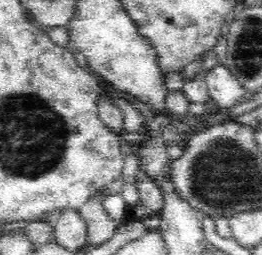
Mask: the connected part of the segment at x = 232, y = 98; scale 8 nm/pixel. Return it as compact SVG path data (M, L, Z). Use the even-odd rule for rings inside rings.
M218 64L209 71L205 82L208 88L208 98L221 108L233 108L245 96L246 90L243 84L225 65Z

